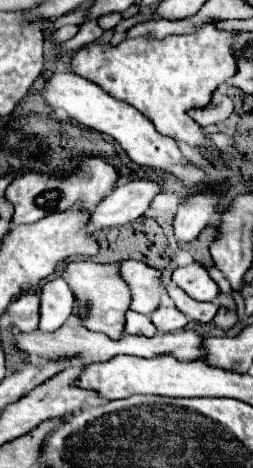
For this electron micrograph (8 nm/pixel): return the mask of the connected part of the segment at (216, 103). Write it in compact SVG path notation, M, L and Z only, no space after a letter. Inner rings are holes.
M216 91L216 93L214 93L214 99L212 99L206 107L202 107L202 109L190 109L188 115L190 115L198 125L206 127L206 125L220 123L220 121L228 119L230 113L232 113L232 109L234 109L232 99L230 99L228 95Z

